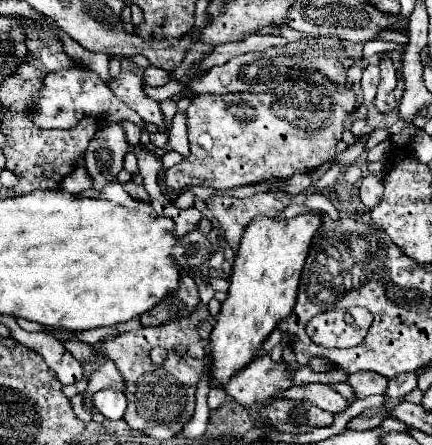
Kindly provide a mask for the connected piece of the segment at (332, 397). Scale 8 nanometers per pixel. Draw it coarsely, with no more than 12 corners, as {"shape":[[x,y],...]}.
{"shape":[[326,384],[292,386],[276,398],[310,400],[332,414],[356,398],[344,398]]}

